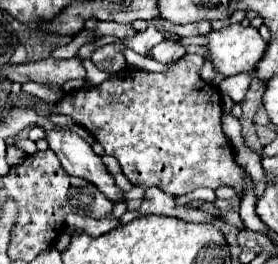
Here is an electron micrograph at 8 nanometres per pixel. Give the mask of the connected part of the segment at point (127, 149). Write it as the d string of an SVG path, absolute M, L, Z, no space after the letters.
M186 54L178 62L174 62L166 72L148 72L138 68L120 70L116 76L108 78L106 82L94 88L80 88L70 90L58 100L52 108L52 114L70 116L76 124L84 126L106 150L108 156L114 156L124 176L134 182L134 186L150 188L156 186L166 194L184 196L194 192L200 186L206 188L220 188L232 186L236 196L244 196L244 176L246 172L234 162L230 140L222 132L222 94L216 86L204 82L200 78L200 70L204 66L204 56L200 54Z

